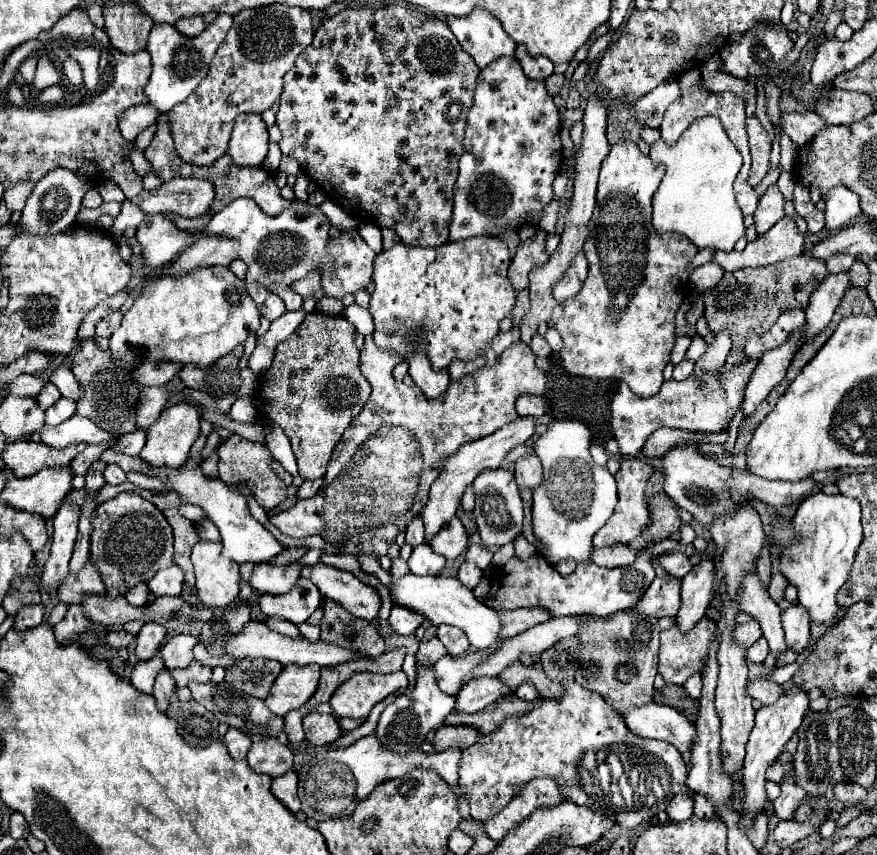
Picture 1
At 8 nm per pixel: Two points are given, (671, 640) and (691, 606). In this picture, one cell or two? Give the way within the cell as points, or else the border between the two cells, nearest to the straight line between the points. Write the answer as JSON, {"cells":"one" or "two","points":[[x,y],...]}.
{"cells":"two","points":[[676,624],[679,626],[680,632],[688,633],[690,630],[693,630],[697,626],[697,623],[700,623],[700,620],[702,618],[706,617]]}

